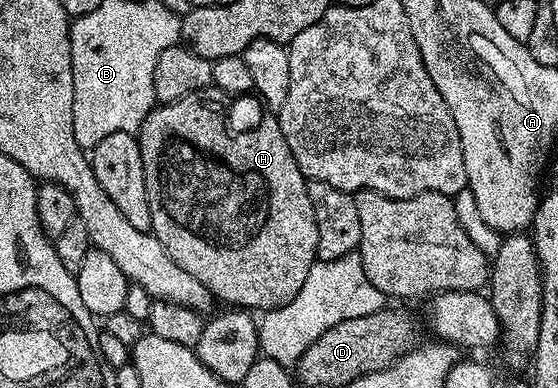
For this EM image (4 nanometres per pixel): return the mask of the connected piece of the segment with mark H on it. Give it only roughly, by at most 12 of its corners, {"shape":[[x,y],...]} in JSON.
{"shape":[[253,94],[136,138],[168,257],[275,311],[318,259],[308,180]]}

